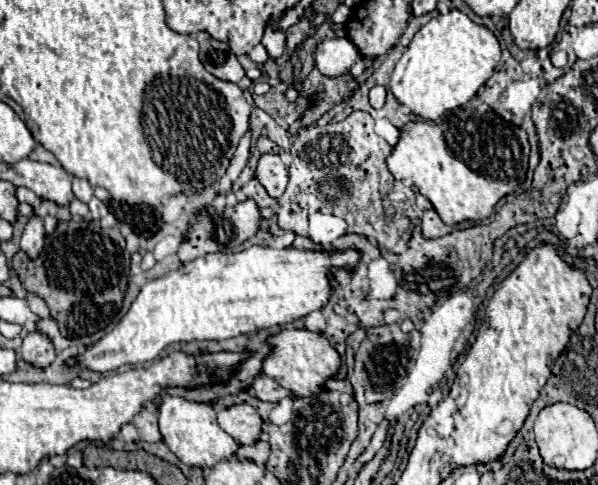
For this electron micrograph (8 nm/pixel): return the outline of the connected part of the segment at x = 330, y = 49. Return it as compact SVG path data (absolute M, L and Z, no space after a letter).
M334 37L326 39L316 47L316 67L326 77L338 77L348 73L352 65L360 61L360 51L350 39Z

